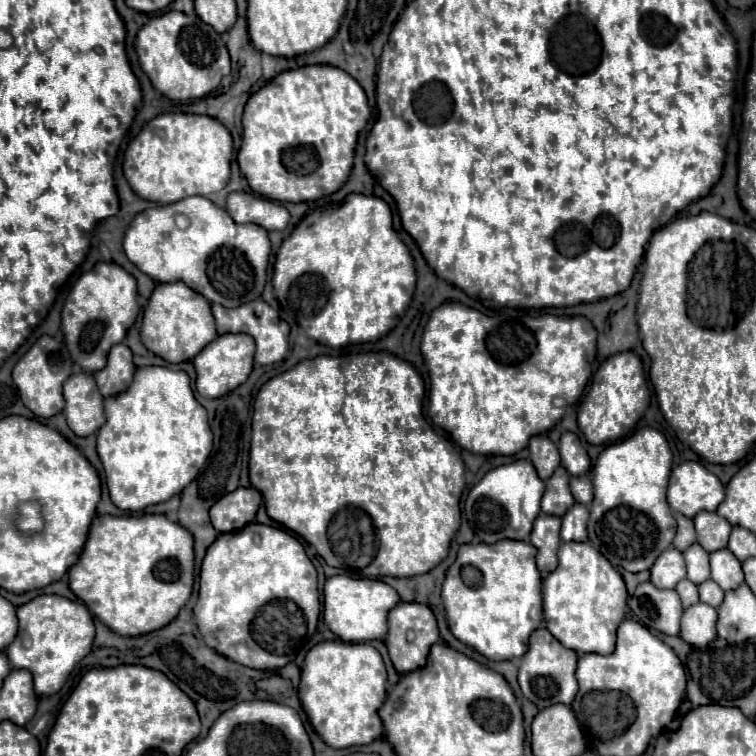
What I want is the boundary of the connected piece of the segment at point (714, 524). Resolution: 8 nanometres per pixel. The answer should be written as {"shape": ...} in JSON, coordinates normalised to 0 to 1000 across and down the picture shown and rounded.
{"shape":[[[925,677],[917,685],[917,690],[919,690],[919,701],[922,701],[922,717],[935,730],[962,725],[964,706],[967,706],[967,693],[959,685],[954,685],[946,677]]]}

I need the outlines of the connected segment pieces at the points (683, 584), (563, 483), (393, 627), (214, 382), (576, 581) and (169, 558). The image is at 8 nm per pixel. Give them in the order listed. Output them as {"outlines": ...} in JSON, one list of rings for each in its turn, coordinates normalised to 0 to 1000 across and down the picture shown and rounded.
{"outlines":[[[[909,765],[906,767],[901,767],[898,772],[896,772],[896,786],[898,786],[898,791],[901,791],[901,796],[903,796],[903,802],[909,804],[909,802],[914,802],[914,799],[919,799],[919,796],[925,796],[925,783],[922,783],[922,775],[917,772],[917,770],[911,770]]],[[[739,616],[734,622],[734,627],[721,638],[721,643],[724,643],[724,648],[721,648],[721,656],[716,661],[716,672],[721,680],[742,685],[761,667],[755,651],[753,651],[750,622],[745,622],[745,616]]],[[[528,796],[517,810],[515,810],[515,839],[507,847],[515,868],[520,873],[520,881],[528,892],[546,889],[552,884],[560,884],[565,878],[565,865],[567,857],[581,849],[581,833],[578,833],[578,820],[567,802],[562,799],[544,799],[544,796]]],[[[295,442],[287,444],[279,455],[274,455],[261,474],[255,476],[261,505],[258,513],[271,526],[292,526],[311,516],[316,508],[321,508],[335,487],[335,468],[337,468],[337,452],[327,442]]],[[[745,717],[739,749],[718,767],[718,812],[724,833],[766,865],[808,865],[813,836],[827,817],[829,778],[821,759],[779,717]]],[[[192,680],[192,683],[126,683],[126,688],[120,693],[120,701],[118,701],[118,712],[115,712],[112,728],[110,728],[102,749],[97,749],[91,754],[91,778],[152,839],[157,839],[157,841],[187,841],[187,839],[197,839],[202,833],[210,833],[210,831],[221,828],[234,815],[234,810],[245,802],[245,796],[253,788],[255,767],[258,767],[255,749],[258,749],[258,741],[255,741],[255,712],[253,712],[253,706],[239,693],[224,690],[216,680]]]]}

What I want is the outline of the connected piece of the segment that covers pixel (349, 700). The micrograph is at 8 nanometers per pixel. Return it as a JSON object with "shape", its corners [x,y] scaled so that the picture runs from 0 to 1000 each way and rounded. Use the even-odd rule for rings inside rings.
{"shape":[[[425,849],[409,860],[398,886],[396,926],[409,955],[440,989],[480,987],[507,971],[501,937],[509,926],[512,889],[504,865],[488,852]],[[493,947],[493,966],[491,966]]]}

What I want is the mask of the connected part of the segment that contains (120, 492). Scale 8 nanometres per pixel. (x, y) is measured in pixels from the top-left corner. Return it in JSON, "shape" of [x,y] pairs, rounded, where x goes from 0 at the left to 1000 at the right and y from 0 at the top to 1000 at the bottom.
{"shape":[[[216,484],[181,487],[173,511],[157,524],[139,529],[142,558],[128,571],[128,601],[134,606],[147,664],[171,677],[192,675],[194,669],[224,661],[258,635],[263,622],[276,606],[282,574],[274,561],[271,540],[258,529],[250,497],[245,492],[231,492]]]}

